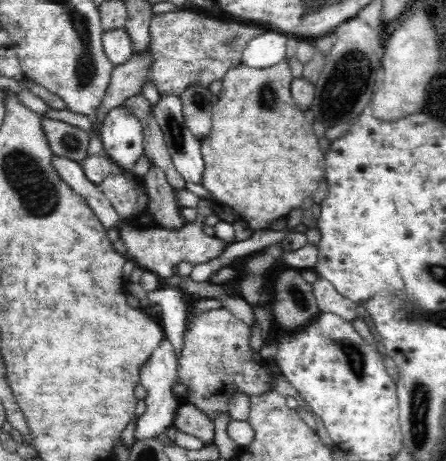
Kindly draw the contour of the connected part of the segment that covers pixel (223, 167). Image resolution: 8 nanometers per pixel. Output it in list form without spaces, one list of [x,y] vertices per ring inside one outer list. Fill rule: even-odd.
[[[285,59],[279,64],[275,64],[265,69],[251,69],[247,65],[241,64],[231,71],[226,73],[226,76],[221,80],[223,82],[223,89],[218,95],[219,101],[214,105],[212,109],[212,128],[210,136],[200,141],[200,150],[204,160],[203,176],[201,176],[201,185],[204,186],[213,197],[214,202],[219,205],[229,206],[238,212],[241,216],[241,220],[247,222],[253,230],[271,230],[271,224],[279,218],[288,217],[292,209],[300,208],[302,202],[307,197],[313,197],[319,182],[325,177],[325,164],[326,160],[324,153],[319,149],[318,138],[314,134],[313,128],[307,119],[305,119],[304,113],[297,107],[297,104],[293,101],[290,87],[291,82],[294,80],[288,60]]]

